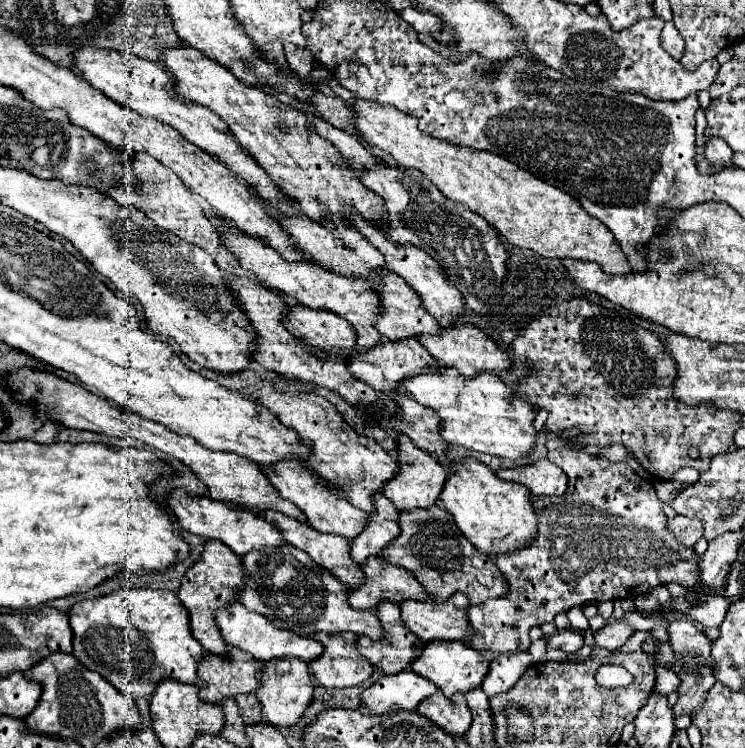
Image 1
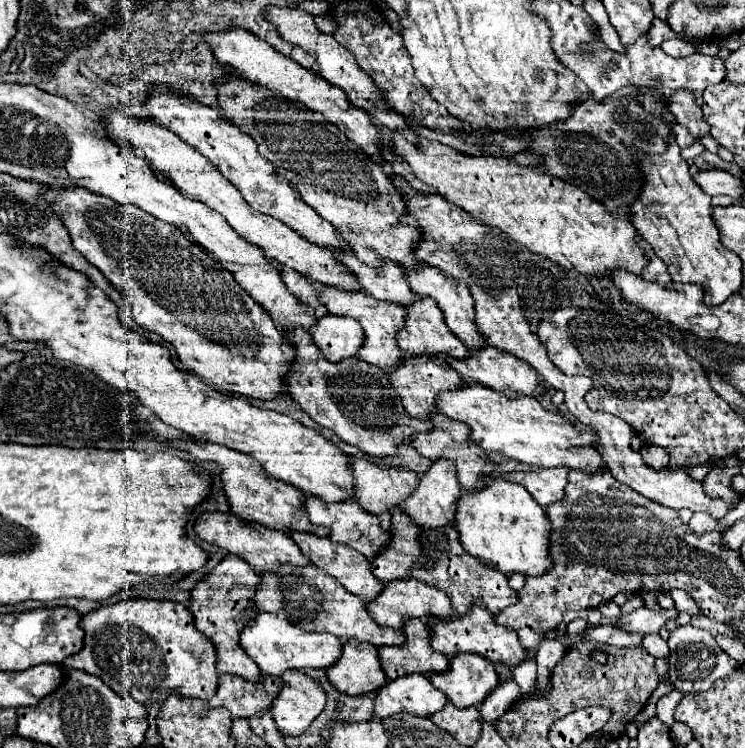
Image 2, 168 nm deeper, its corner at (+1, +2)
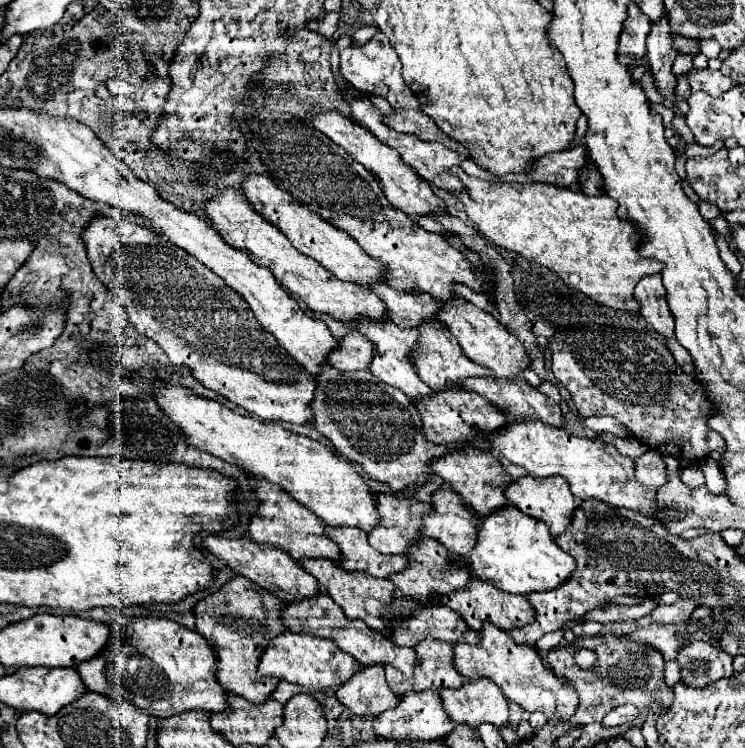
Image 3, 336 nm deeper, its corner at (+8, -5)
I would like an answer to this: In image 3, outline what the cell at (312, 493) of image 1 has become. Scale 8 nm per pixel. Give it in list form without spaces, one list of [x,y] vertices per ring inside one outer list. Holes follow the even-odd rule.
[[[327,527],[325,533],[341,547],[341,567],[345,571],[363,571],[373,577],[387,579],[389,575],[399,573],[409,565],[409,559],[405,557],[389,557],[373,549],[367,541],[367,535],[357,527]]]

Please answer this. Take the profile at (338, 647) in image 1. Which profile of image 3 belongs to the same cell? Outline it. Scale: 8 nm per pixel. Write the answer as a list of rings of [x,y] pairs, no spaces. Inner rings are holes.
[[[381,665],[363,667],[337,691],[337,699],[359,717],[379,715],[397,707],[401,701],[401,697],[389,689]]]

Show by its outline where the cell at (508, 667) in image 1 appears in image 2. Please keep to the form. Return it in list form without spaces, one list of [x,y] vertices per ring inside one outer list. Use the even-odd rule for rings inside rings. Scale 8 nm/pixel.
[[[512,678],[502,680],[500,686],[496,686],[496,690],[492,690],[492,694],[488,694],[488,700],[482,702],[482,706],[480,706],[482,718],[488,720],[490,724],[494,724],[520,696],[522,696],[522,692]]]

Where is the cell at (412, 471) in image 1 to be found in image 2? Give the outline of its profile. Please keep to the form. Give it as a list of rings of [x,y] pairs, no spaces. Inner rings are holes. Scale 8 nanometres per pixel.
[[[434,460],[432,466],[420,474],[420,482],[416,486],[416,490],[410,494],[408,500],[404,500],[400,504],[400,510],[404,510],[404,514],[408,514],[408,518],[412,518],[412,522],[416,522],[418,526],[424,528],[440,528],[446,524],[454,522],[454,512],[456,512],[456,500],[460,496],[460,484],[456,478],[456,468],[454,462],[448,460]]]

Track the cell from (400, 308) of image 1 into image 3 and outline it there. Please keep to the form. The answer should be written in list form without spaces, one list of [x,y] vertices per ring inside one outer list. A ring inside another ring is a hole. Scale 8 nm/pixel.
[[[421,323],[419,325],[419,343],[417,349],[413,351],[413,363],[417,367],[419,377],[433,389],[433,391],[443,391],[447,385],[461,385],[461,381],[469,379],[469,377],[489,377],[491,371],[473,363],[469,357],[463,355],[457,339],[449,333],[449,329],[445,329],[445,325],[441,323],[439,329],[433,327],[433,323]]]

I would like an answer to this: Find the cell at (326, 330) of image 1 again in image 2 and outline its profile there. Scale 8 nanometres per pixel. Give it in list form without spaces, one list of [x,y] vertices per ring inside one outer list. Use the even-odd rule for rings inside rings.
[[[332,314],[318,318],[316,324],[308,328],[308,332],[316,342],[318,350],[330,362],[340,362],[344,358],[356,356],[364,340],[364,332],[354,318]]]

